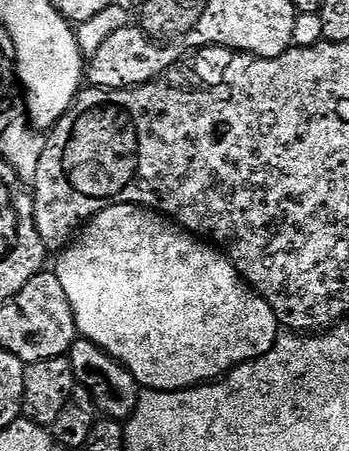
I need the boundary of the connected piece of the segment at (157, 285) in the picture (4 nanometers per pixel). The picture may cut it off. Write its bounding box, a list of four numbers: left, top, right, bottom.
[53,205,281,393]

